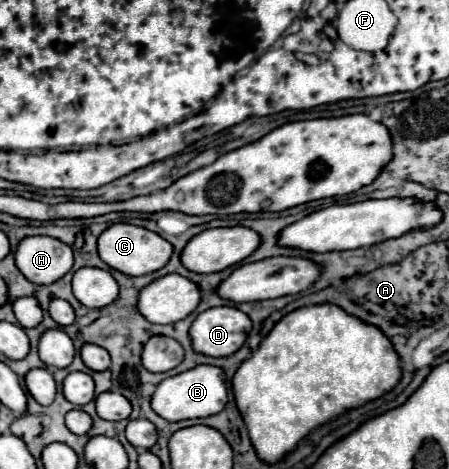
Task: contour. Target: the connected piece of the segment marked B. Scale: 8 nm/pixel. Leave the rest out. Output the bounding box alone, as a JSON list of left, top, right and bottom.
[152,366,228,422]

